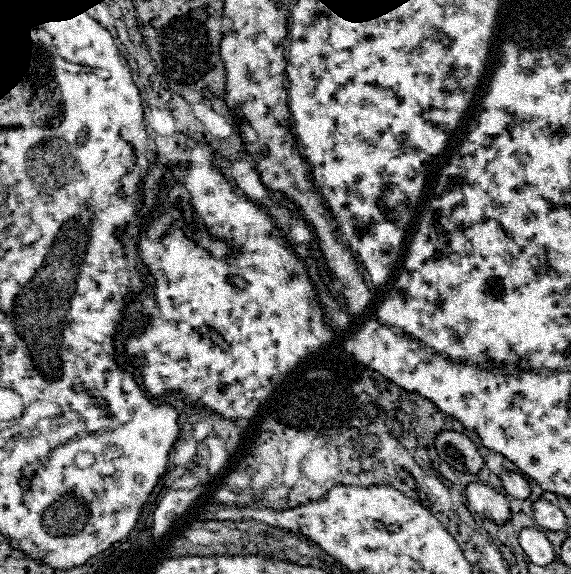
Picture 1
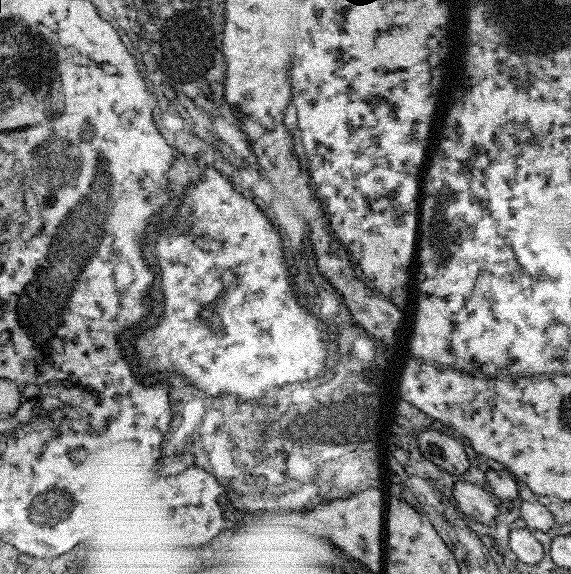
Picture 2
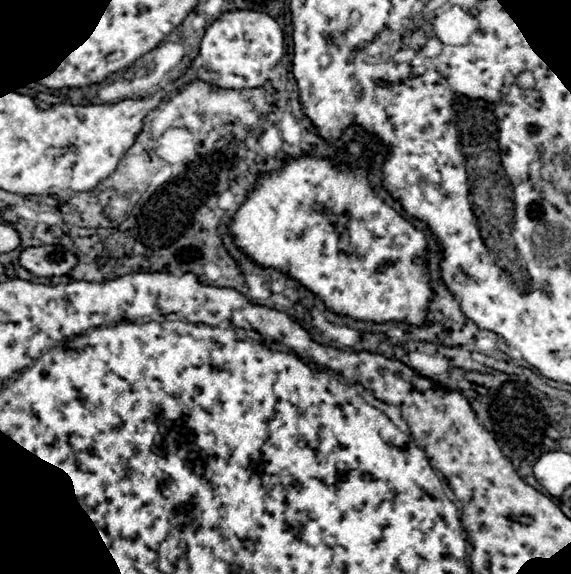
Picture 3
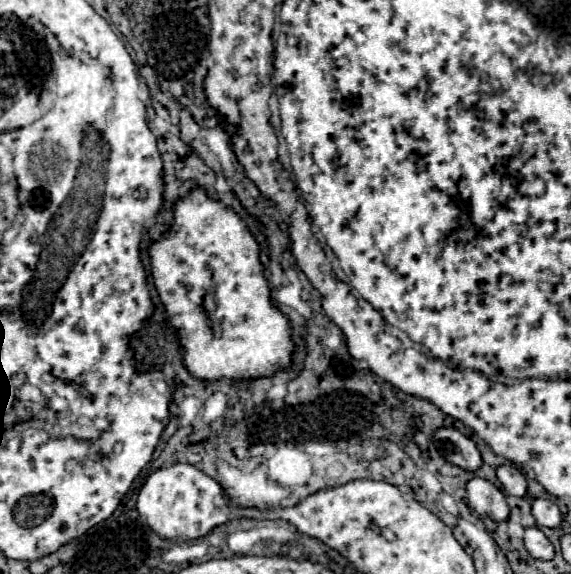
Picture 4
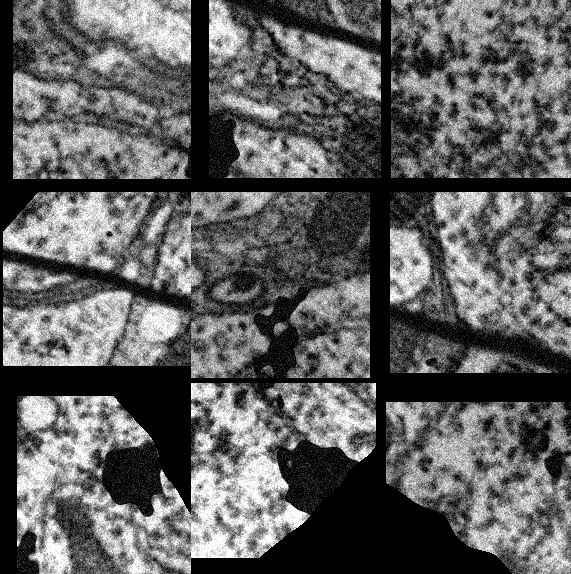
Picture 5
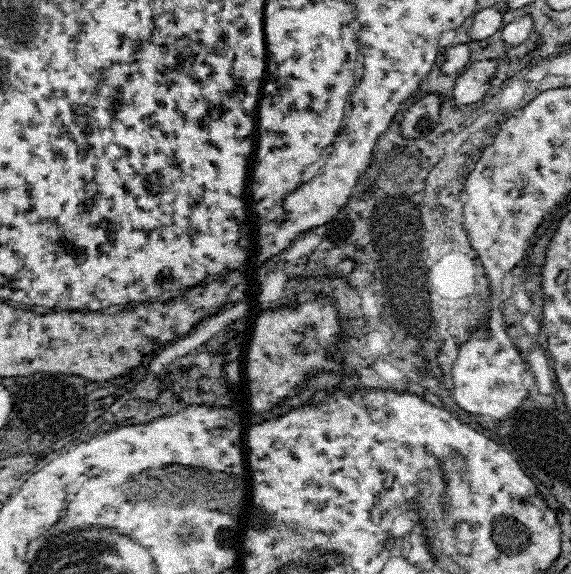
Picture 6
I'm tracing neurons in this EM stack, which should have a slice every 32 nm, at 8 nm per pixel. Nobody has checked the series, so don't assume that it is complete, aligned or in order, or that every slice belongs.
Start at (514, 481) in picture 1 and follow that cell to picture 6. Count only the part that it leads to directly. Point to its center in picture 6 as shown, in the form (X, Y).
(456, 57)

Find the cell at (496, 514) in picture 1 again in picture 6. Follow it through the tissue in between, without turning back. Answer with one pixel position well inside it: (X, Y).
(473, 84)

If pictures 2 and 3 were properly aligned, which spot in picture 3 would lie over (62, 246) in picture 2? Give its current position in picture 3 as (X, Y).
(497, 182)

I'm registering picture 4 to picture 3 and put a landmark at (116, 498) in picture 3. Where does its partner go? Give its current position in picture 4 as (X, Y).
(548, 219)

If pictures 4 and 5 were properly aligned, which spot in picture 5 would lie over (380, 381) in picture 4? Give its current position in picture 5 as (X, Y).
(334, 277)

